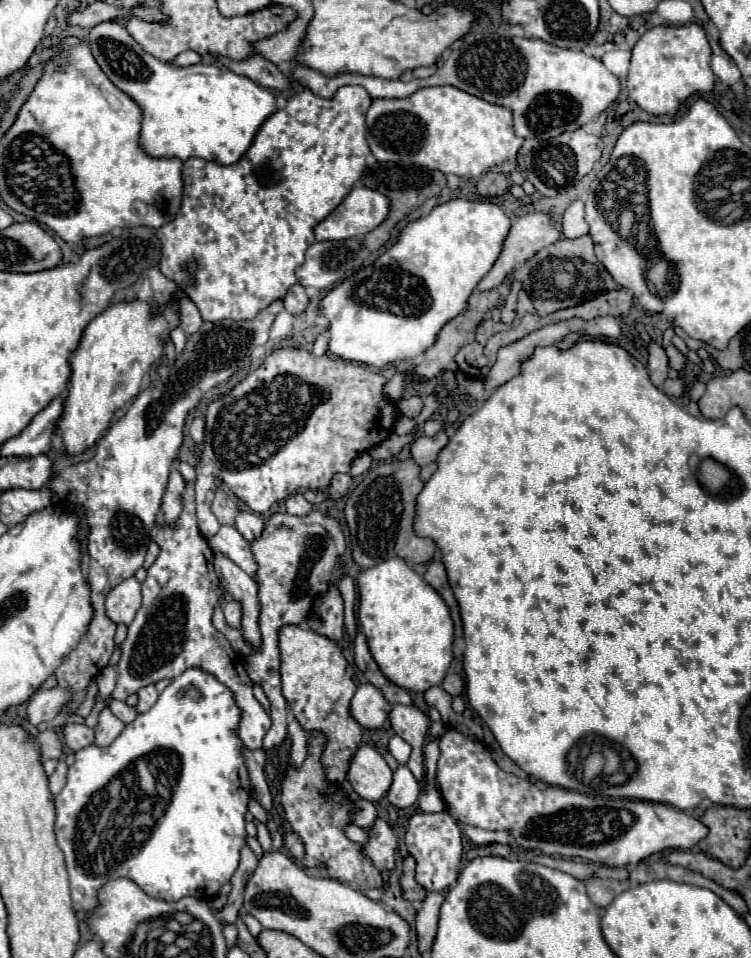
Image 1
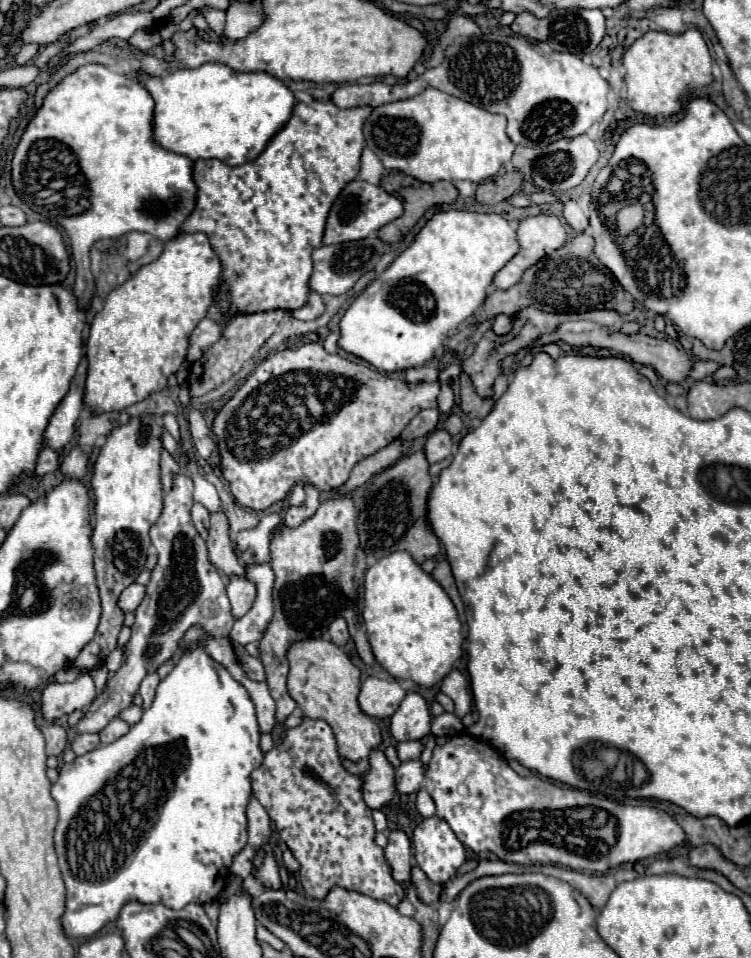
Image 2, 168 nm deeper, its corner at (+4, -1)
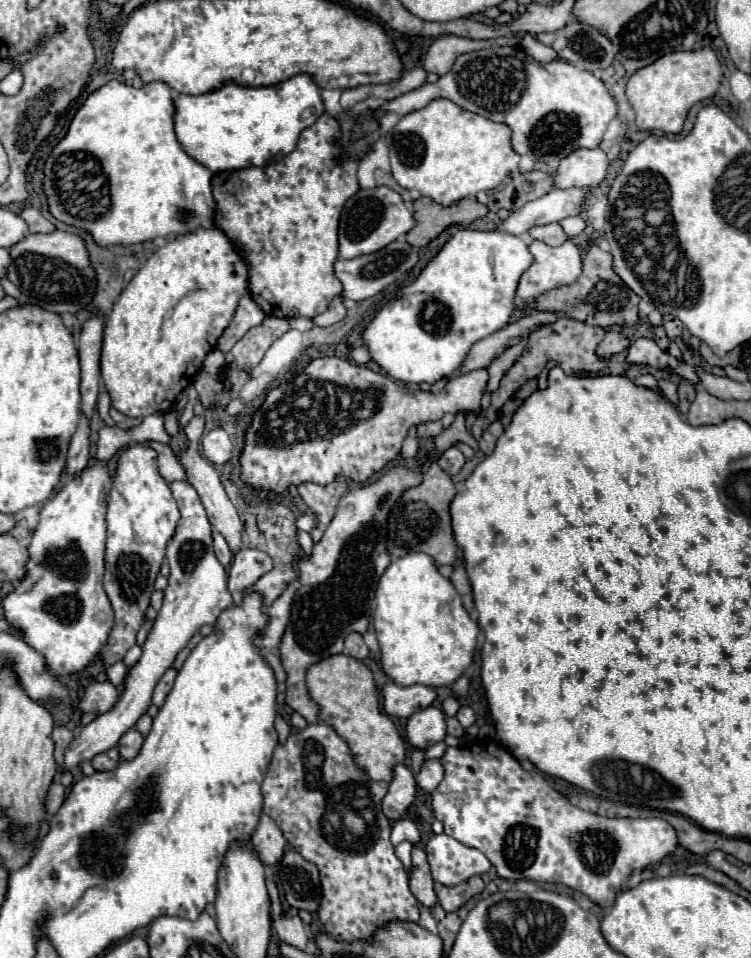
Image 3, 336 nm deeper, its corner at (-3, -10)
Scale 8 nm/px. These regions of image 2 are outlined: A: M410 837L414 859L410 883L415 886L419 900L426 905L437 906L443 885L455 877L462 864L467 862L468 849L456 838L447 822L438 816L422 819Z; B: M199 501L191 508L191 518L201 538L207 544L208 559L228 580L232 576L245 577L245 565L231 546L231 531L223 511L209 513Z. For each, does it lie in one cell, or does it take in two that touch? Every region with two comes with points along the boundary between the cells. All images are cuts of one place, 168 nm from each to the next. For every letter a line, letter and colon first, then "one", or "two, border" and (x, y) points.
A: two, border (414, 864), (429, 879), (436, 884), (440, 883), (442, 885)
B: two, border (211, 513), (208, 516), (208, 535), (205, 540)

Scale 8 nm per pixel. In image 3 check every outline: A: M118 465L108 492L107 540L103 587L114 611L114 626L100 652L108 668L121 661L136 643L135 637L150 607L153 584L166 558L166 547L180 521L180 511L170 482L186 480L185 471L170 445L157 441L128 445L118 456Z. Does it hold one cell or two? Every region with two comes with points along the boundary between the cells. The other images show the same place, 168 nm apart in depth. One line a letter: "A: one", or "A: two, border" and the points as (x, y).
A: two, border (144, 444), (150, 446), (156, 452), (157, 470), (169, 482)

